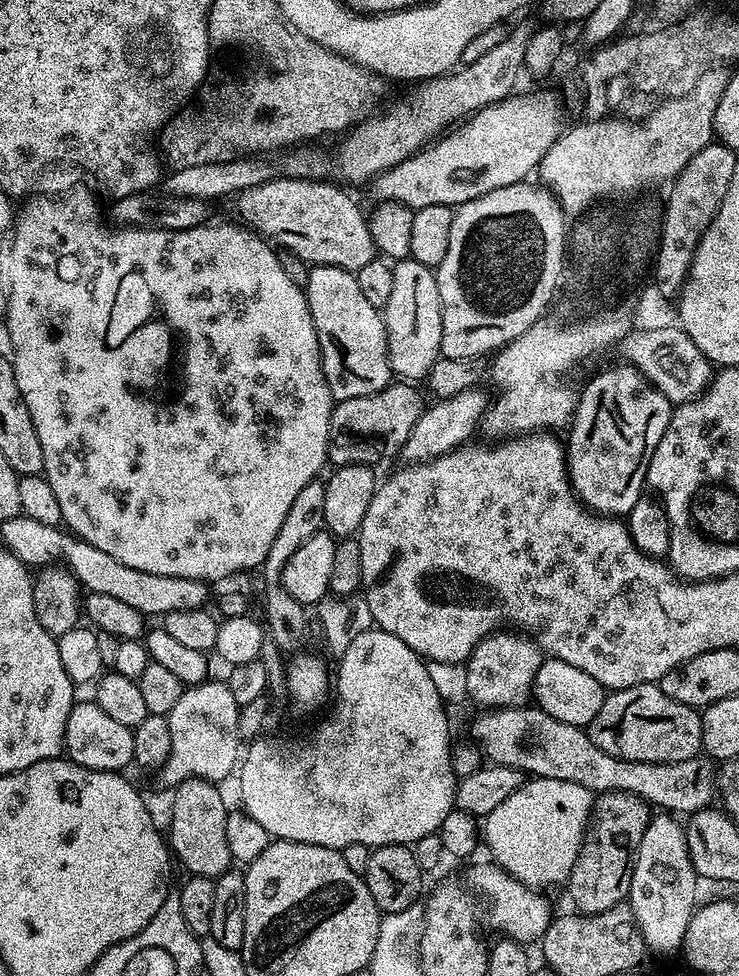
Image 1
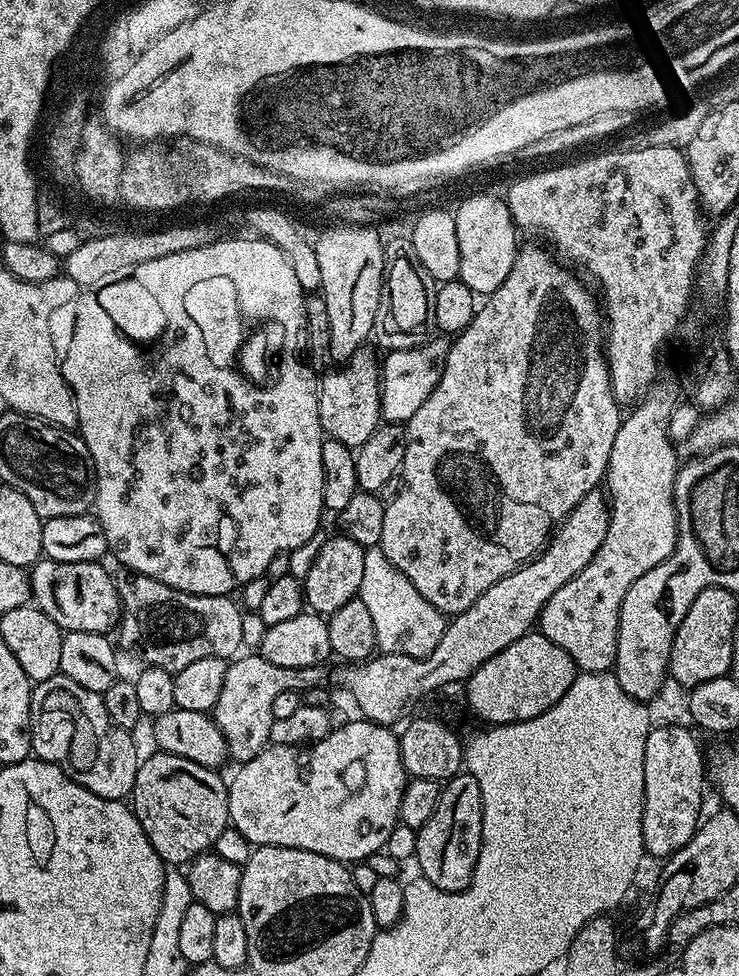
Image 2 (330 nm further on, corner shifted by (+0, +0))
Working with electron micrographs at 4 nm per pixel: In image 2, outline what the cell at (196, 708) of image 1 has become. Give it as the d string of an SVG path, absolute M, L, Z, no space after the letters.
M262 655L243 656L229 663L218 702L210 713L226 738L229 757L236 762L254 759L269 743L274 698L288 690L288 684L308 684L308 672L280 672L282 666L266 662Z

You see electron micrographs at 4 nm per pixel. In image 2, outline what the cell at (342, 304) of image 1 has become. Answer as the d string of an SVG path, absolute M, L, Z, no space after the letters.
M368 350L355 352L337 372L323 373L320 380L320 401L318 414L320 425L325 437L342 442L353 450L361 448L381 427L382 413L380 410L380 374L382 371L378 360Z

